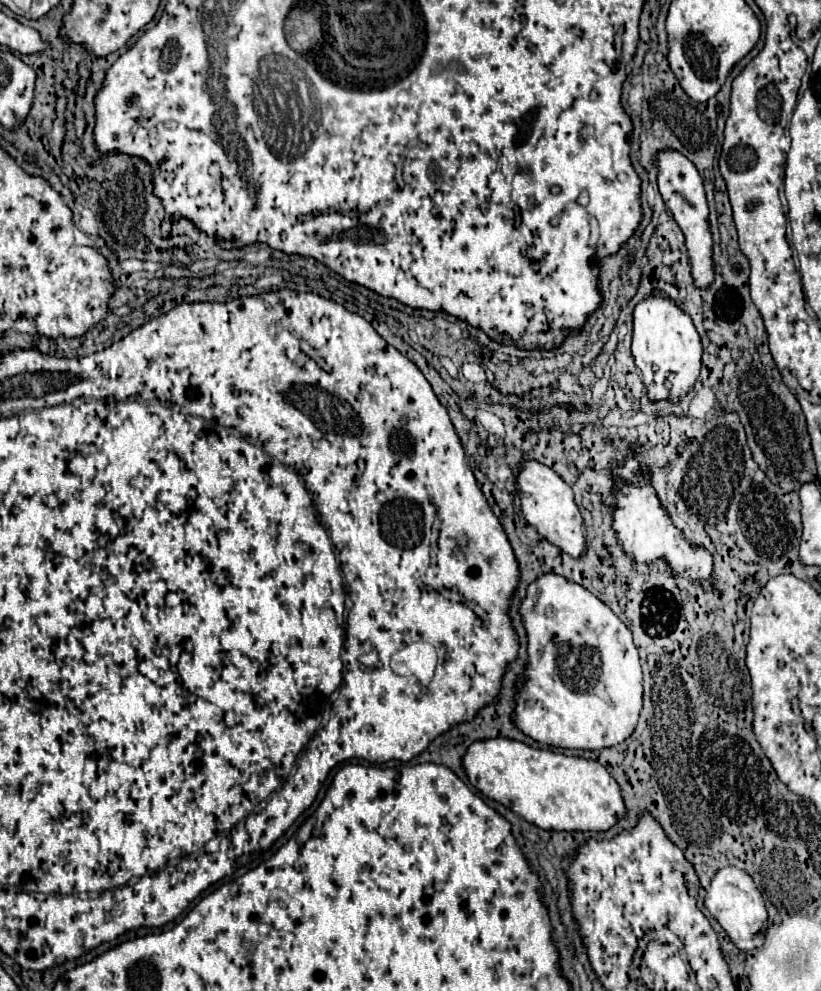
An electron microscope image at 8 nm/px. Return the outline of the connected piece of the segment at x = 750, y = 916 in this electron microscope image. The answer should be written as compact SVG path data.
M735 866L719 870L711 882L711 888L707 890L705 906L719 920L719 924L723 926L723 930L729 934L729 938L735 942L737 948L753 950L765 942L765 930L767 930L765 900L761 890L755 886L753 878L745 870Z

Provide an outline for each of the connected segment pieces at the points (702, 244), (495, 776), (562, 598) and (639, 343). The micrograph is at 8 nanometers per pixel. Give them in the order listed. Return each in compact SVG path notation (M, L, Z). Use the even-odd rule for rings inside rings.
M663 148L655 154L655 164L657 164L657 182L659 182L659 192L671 210L675 222L685 234L687 250L689 250L689 262L693 268L693 278L699 288L707 288L713 282L713 260L711 260L711 232L709 232L709 208L705 200L705 190L703 190L703 180L695 168L695 164L683 156L679 150L673 148Z
M487 738L467 748L463 770L471 786L479 788L487 798L511 808L543 830L599 832L609 830L625 814L619 786L595 760L533 748L511 738Z
M549 572L527 586L527 596L521 602L519 612L527 632L527 664L523 674L525 680L519 684L515 694L515 726L533 740L557 748L599 750L621 744L627 736L631 736L643 704L641 664L631 640L631 630L613 614L613 610L581 584ZM559 652L561 656L567 652L563 666L559 664Z
M653 290L649 298L637 302L633 312L633 358L643 374L649 400L679 400L695 384L701 368L701 338L693 320L675 300Z

